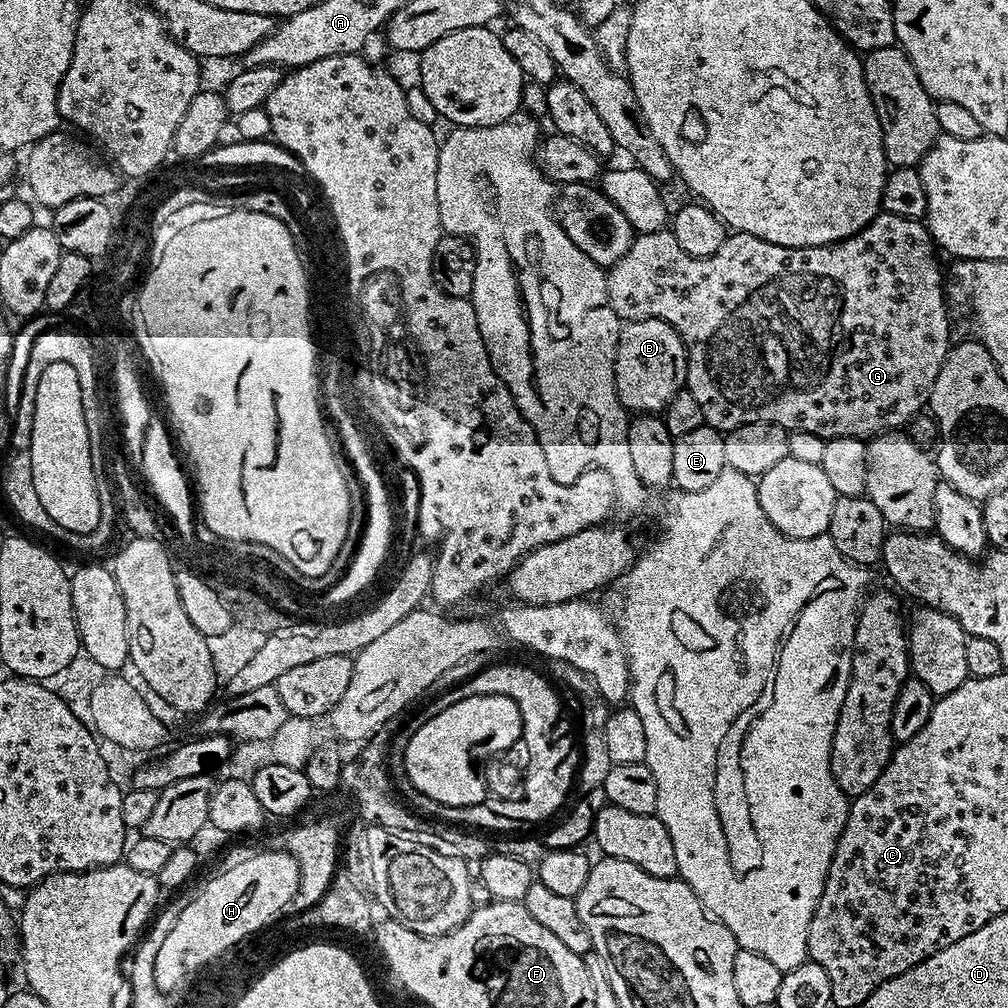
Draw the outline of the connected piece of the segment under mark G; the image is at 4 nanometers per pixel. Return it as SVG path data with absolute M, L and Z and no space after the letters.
M886 211L875 216L861 232L855 232L853 236L837 240L834 244L813 248L791 248L766 242L749 232L733 231L714 254L691 256L682 250L682 246L678 246L678 238L674 238L671 230L642 232L633 239L630 250L626 250L626 254L622 254L622 258L607 269L608 303L616 319L621 322L656 316L674 326L688 352L686 390L694 394L698 406L702 406L704 423L711 428L727 434L741 424L777 424L794 432L809 432L825 438L871 438L885 430L899 429L899 424L906 423L920 407L923 409L927 405L938 370L942 370L942 362L948 357L948 304L944 301L944 276L940 273L935 251L932 233L920 220Z

